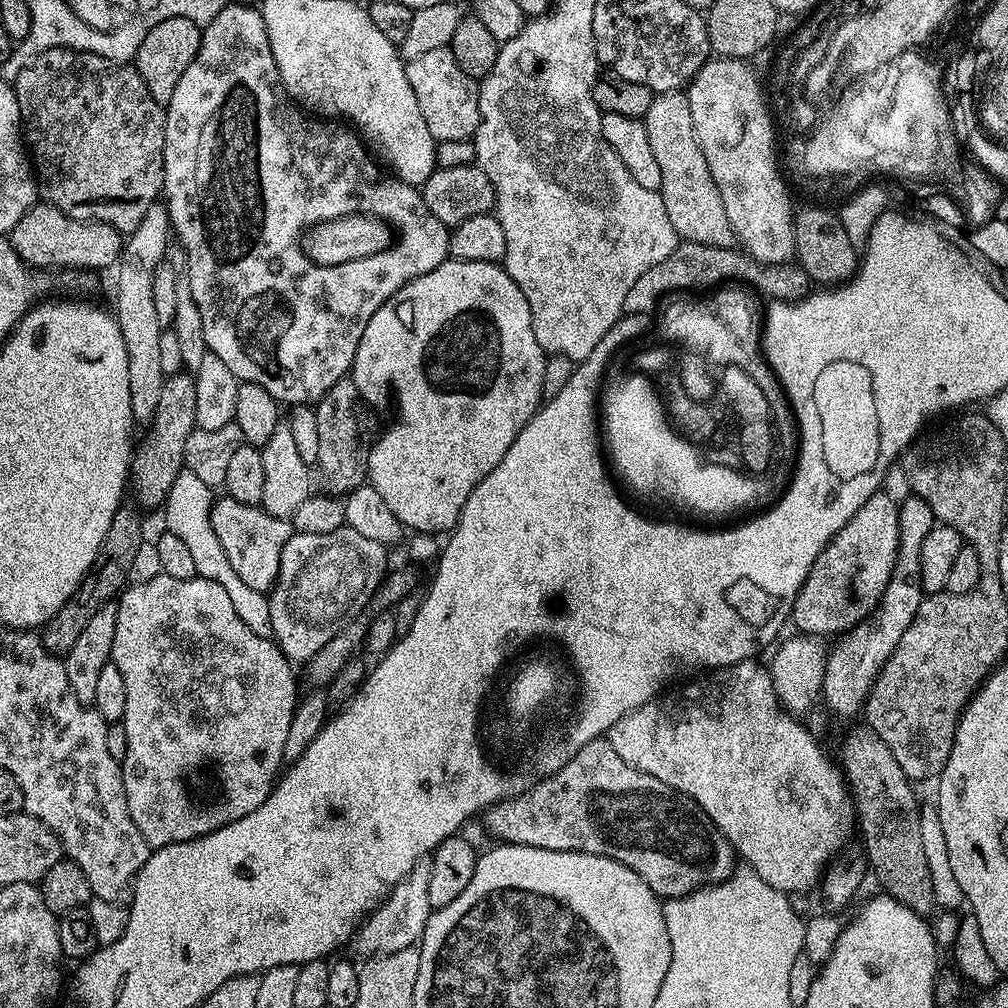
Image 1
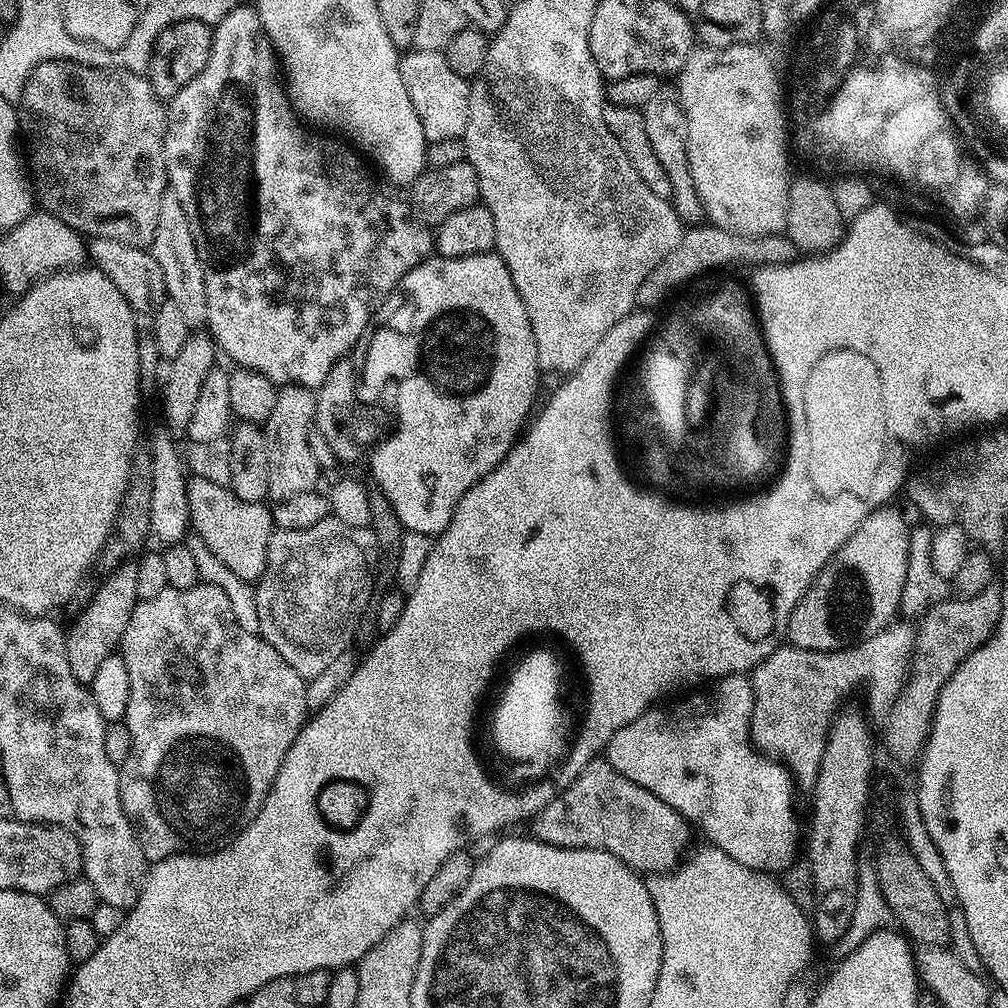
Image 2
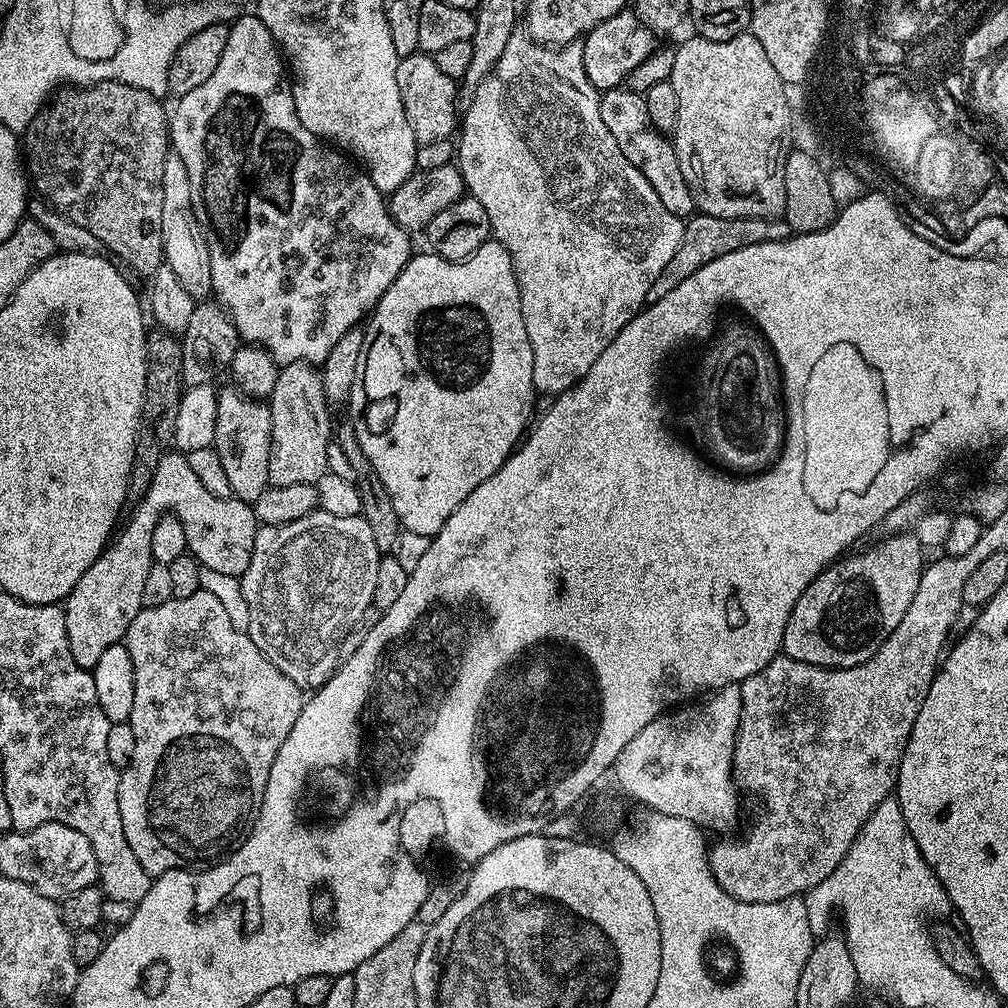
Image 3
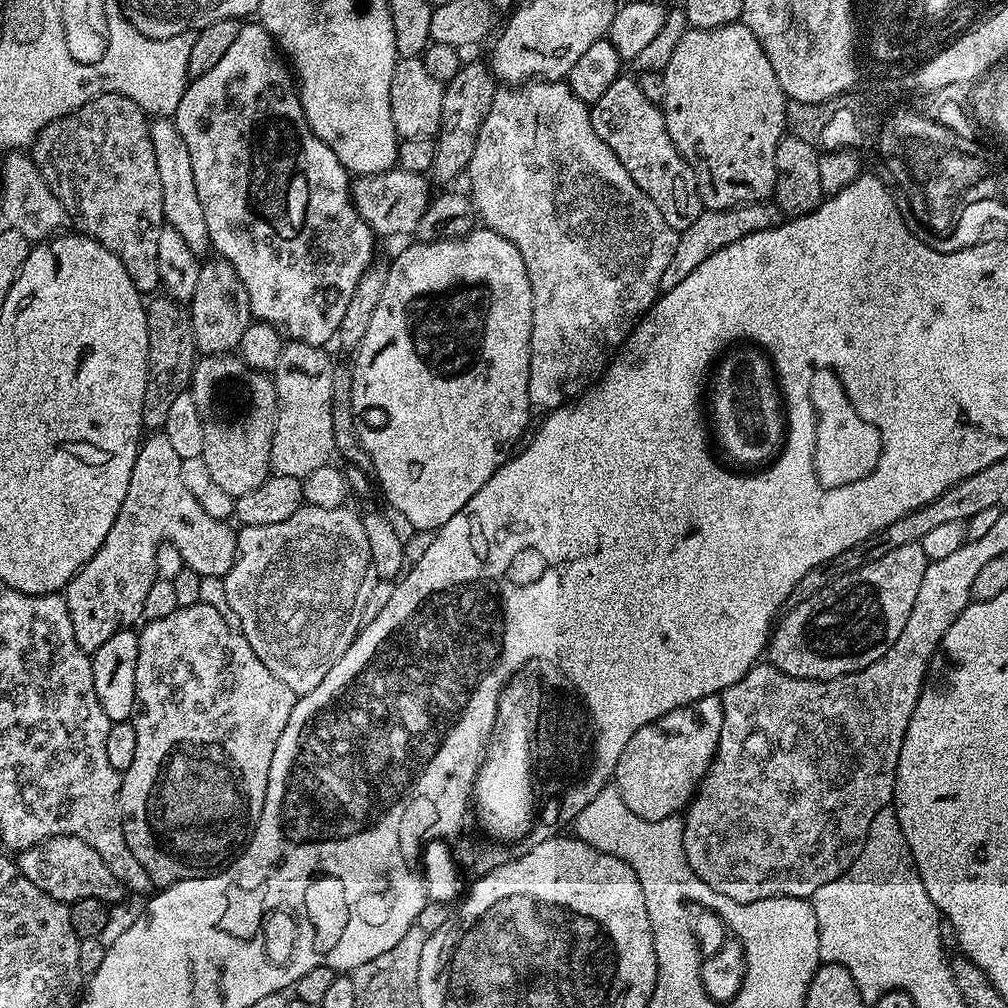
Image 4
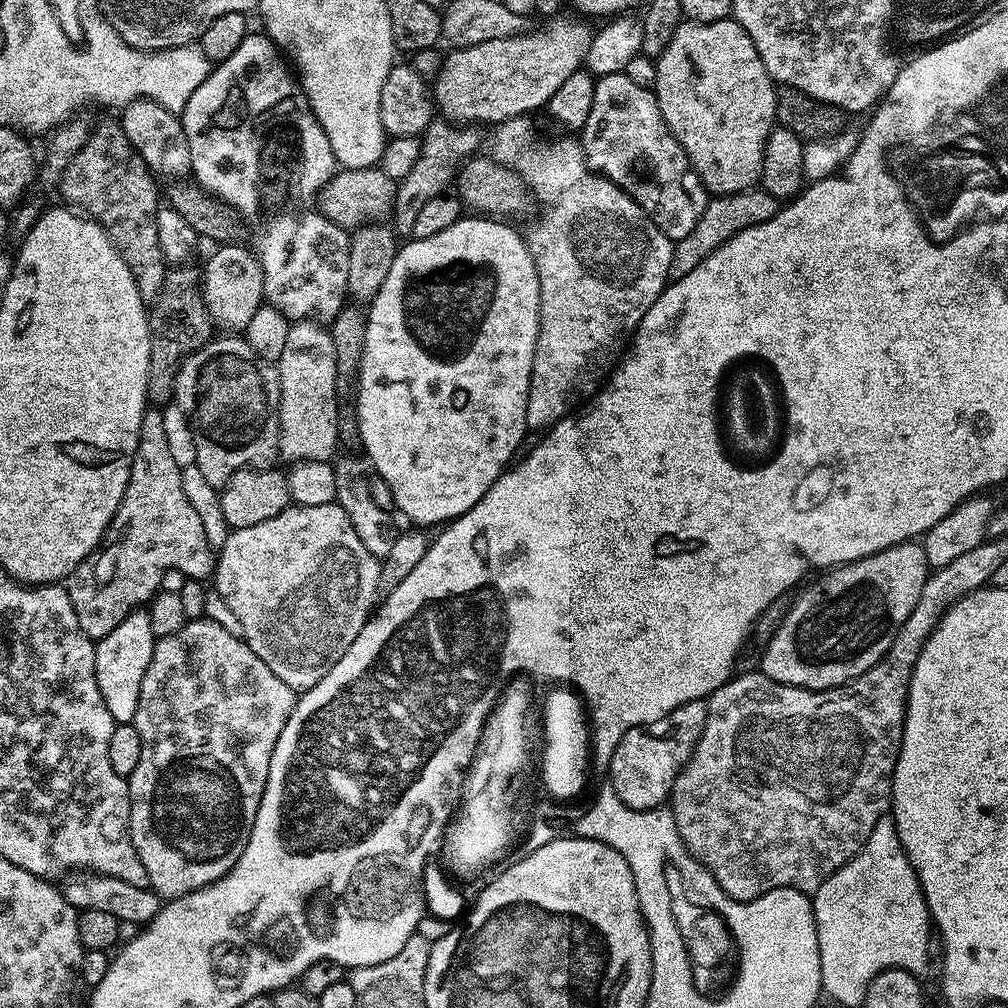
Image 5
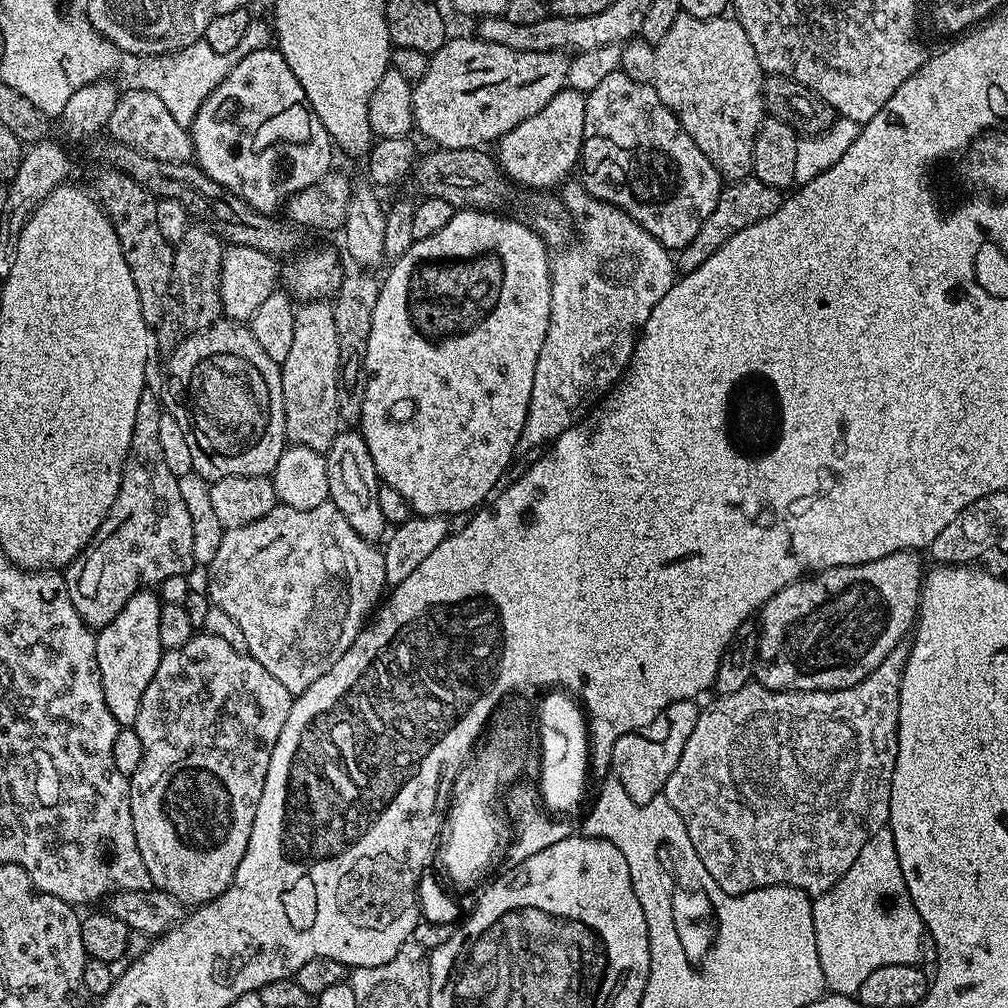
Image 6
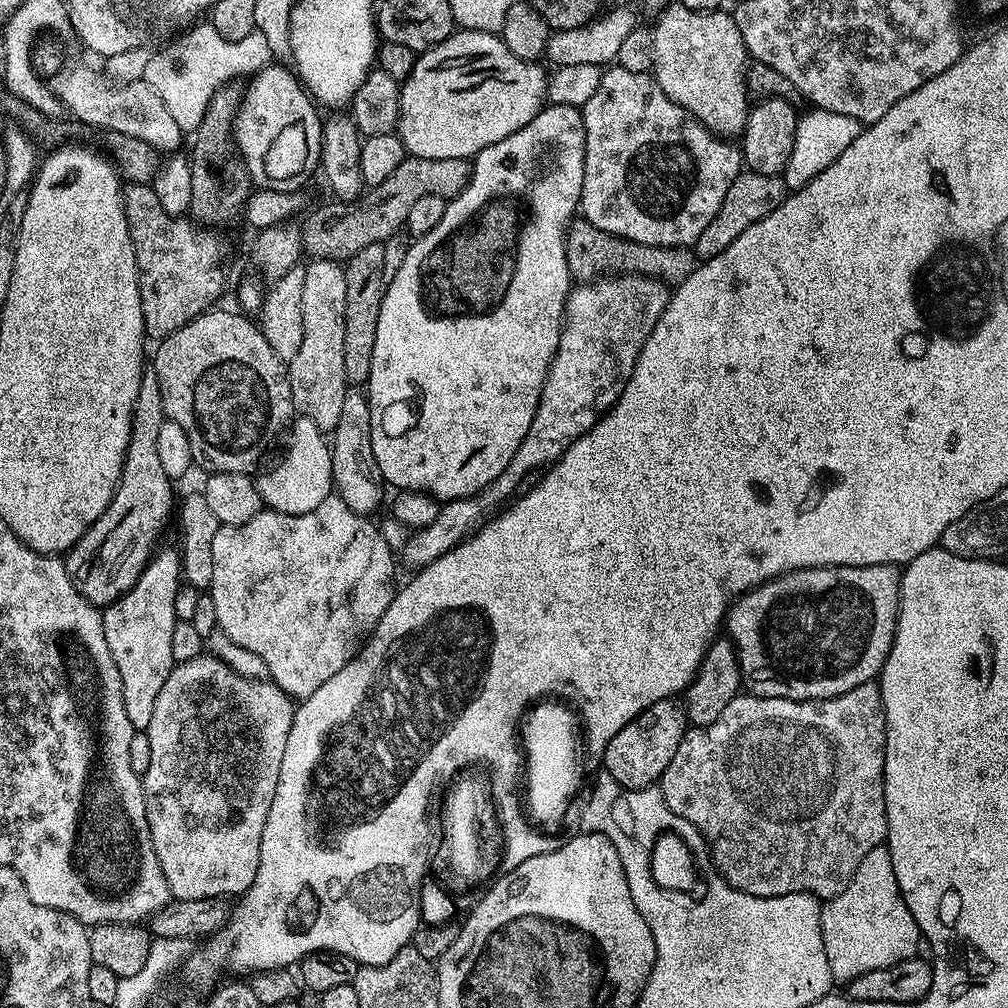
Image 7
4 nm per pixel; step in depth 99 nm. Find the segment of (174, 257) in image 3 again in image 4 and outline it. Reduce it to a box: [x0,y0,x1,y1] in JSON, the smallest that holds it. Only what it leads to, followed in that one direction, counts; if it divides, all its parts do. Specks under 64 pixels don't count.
[150,118,210,257]

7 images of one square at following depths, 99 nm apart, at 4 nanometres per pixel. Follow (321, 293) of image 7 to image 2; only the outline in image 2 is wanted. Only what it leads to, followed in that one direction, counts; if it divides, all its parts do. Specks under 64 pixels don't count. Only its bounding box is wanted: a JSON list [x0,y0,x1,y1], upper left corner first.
[262,384,322,502]

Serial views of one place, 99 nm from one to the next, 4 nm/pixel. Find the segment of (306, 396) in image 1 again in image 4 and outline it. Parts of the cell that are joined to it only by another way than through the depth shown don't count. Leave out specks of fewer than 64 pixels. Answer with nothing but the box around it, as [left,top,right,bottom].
[174,23,378,345]

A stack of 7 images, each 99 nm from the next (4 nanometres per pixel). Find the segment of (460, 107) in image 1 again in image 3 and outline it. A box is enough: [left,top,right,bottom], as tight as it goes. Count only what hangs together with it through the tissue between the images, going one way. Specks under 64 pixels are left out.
[398,54,457,145]

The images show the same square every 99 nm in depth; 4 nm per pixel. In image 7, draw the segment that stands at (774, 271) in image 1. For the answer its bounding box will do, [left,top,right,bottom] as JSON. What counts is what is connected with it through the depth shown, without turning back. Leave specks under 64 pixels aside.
[694,170,790,261]

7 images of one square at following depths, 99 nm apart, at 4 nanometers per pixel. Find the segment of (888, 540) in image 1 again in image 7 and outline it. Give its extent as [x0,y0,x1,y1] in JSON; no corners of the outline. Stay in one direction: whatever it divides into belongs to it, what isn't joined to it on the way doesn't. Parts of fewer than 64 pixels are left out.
[726,564,902,700]

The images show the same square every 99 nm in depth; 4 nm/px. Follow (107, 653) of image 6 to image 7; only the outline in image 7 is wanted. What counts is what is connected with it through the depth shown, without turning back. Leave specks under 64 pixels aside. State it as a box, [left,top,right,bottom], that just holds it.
[102,547,182,730]

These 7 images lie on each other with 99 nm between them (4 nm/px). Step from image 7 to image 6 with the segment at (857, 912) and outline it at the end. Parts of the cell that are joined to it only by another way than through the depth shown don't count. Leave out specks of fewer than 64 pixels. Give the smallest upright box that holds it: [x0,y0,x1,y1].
[812,831,925,997]

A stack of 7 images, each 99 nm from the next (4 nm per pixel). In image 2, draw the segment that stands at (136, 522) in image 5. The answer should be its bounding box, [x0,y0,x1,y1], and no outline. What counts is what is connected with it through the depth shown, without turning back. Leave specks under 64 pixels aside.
[64,476,274,686]

